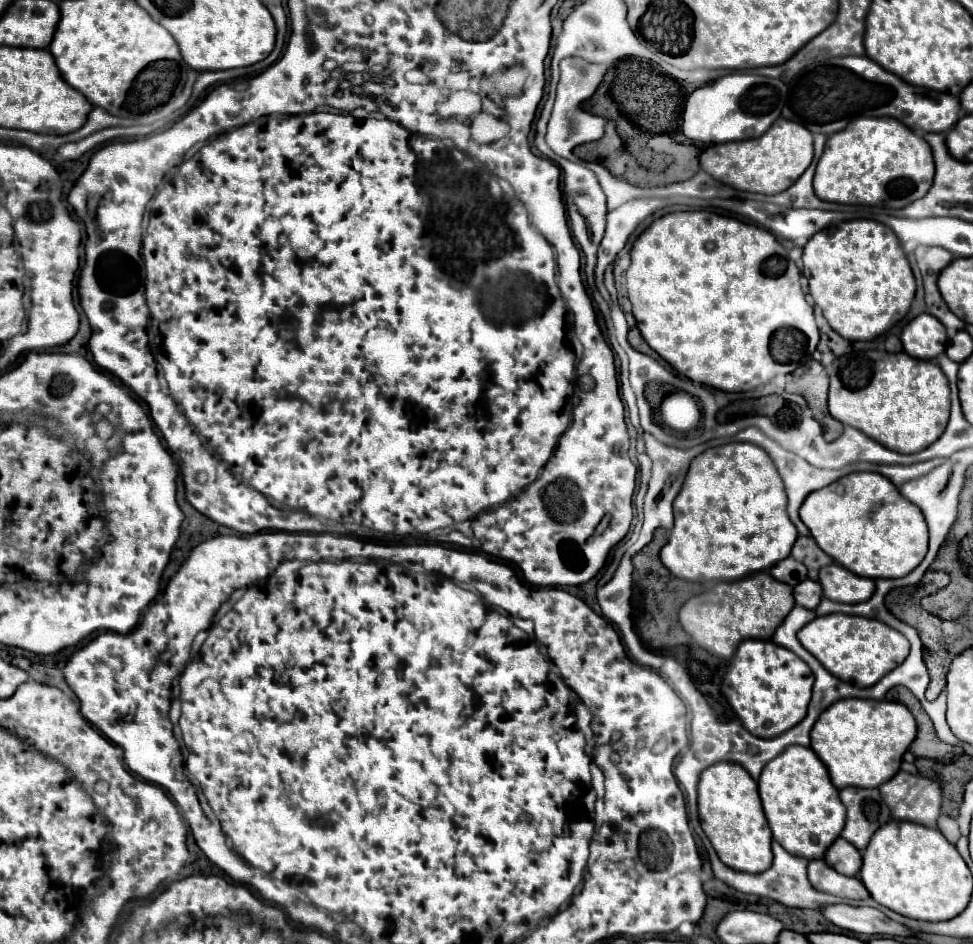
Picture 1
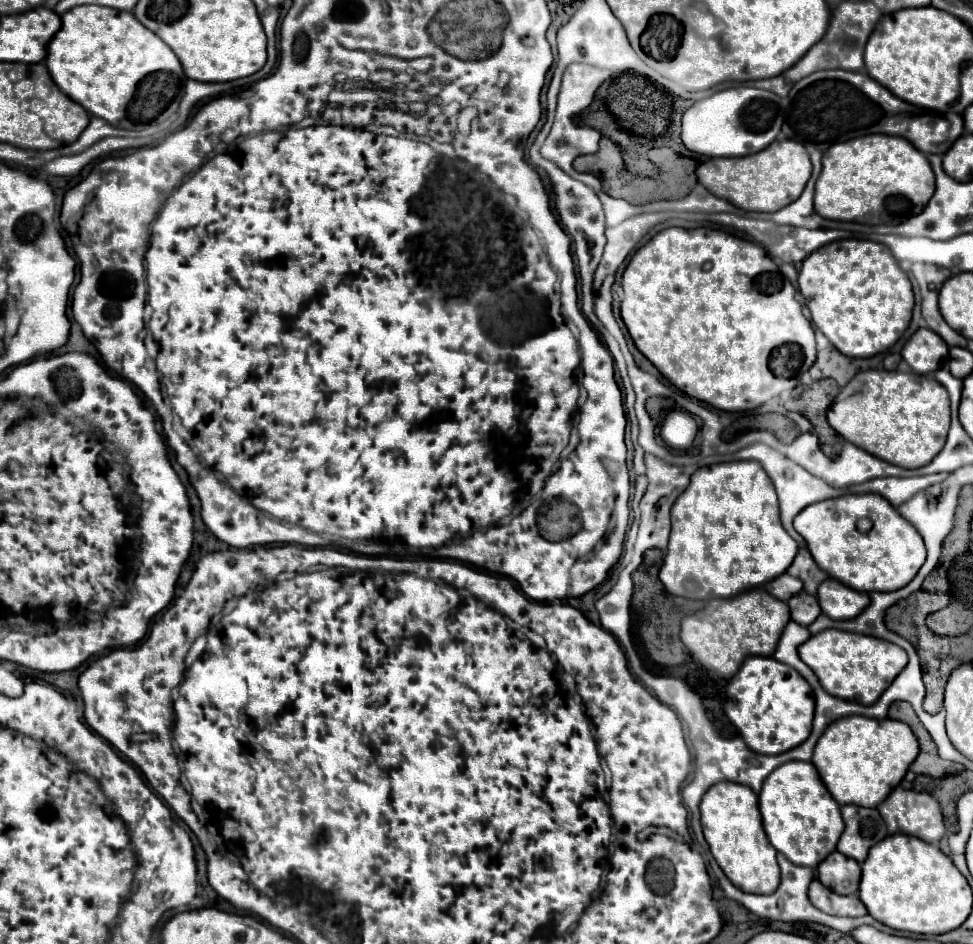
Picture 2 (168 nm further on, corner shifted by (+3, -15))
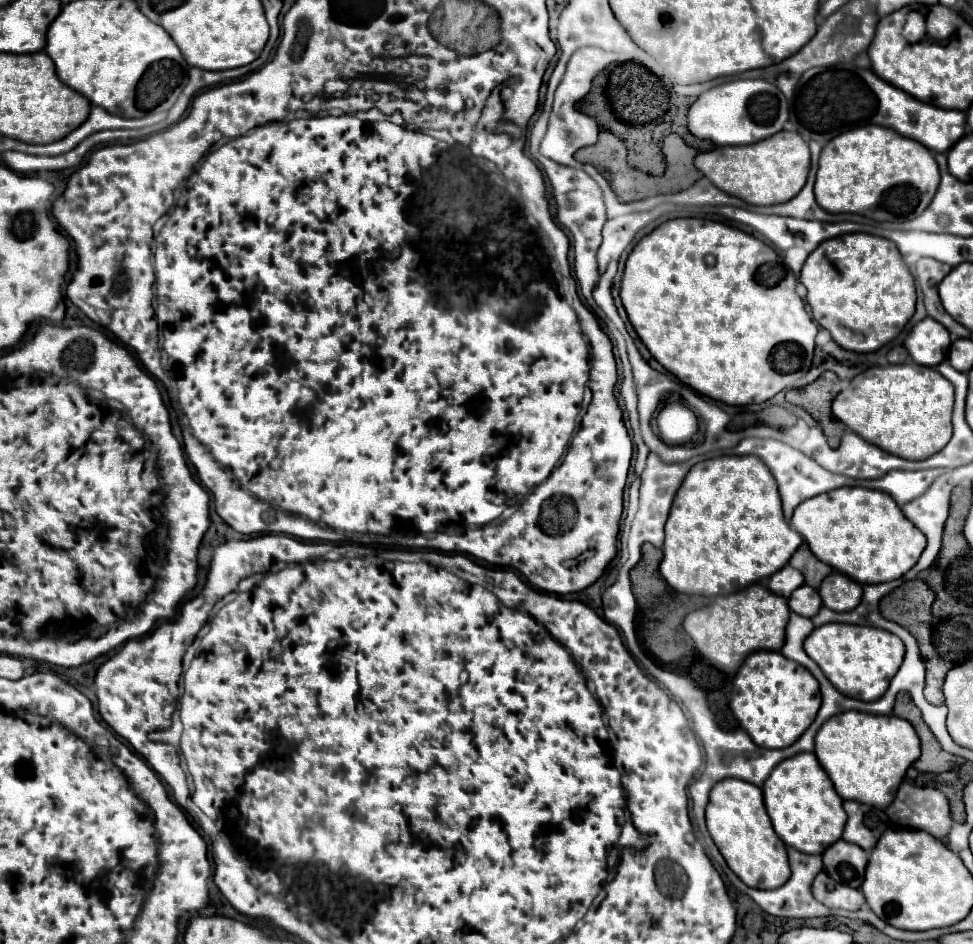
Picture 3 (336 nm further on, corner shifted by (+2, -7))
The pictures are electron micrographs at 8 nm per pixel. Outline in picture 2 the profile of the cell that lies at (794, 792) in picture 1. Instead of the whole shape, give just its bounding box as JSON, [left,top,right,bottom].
[758,762,844,868]

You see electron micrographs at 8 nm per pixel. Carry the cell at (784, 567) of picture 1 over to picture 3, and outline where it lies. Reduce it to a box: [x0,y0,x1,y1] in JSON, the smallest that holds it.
[769,564,803,598]

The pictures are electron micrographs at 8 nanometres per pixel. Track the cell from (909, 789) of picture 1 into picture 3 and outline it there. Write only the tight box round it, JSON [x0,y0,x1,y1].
[885,782,953,840]

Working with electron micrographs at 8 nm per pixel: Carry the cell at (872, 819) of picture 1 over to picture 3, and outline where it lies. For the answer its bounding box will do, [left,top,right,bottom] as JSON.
[843,800,889,854]

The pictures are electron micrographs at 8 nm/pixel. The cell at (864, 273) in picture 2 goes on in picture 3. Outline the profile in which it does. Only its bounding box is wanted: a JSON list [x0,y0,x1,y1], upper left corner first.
[801,234,915,352]

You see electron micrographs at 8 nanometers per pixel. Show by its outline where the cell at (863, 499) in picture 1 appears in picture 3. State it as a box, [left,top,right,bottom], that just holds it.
[791,488,925,584]

